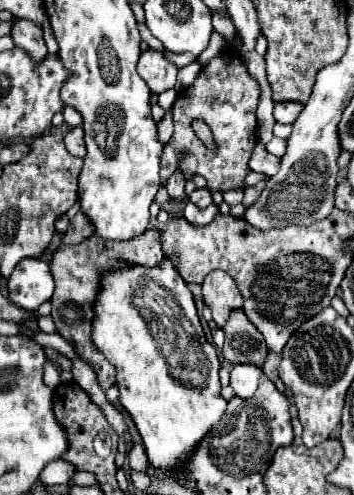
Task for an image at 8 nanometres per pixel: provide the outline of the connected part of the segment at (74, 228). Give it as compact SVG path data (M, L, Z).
M78 211L72 217L72 225L68 227L68 231L62 235L62 243L64 245L76 245L78 241L84 241L86 237L90 237L94 233L94 225L90 223L90 219Z

